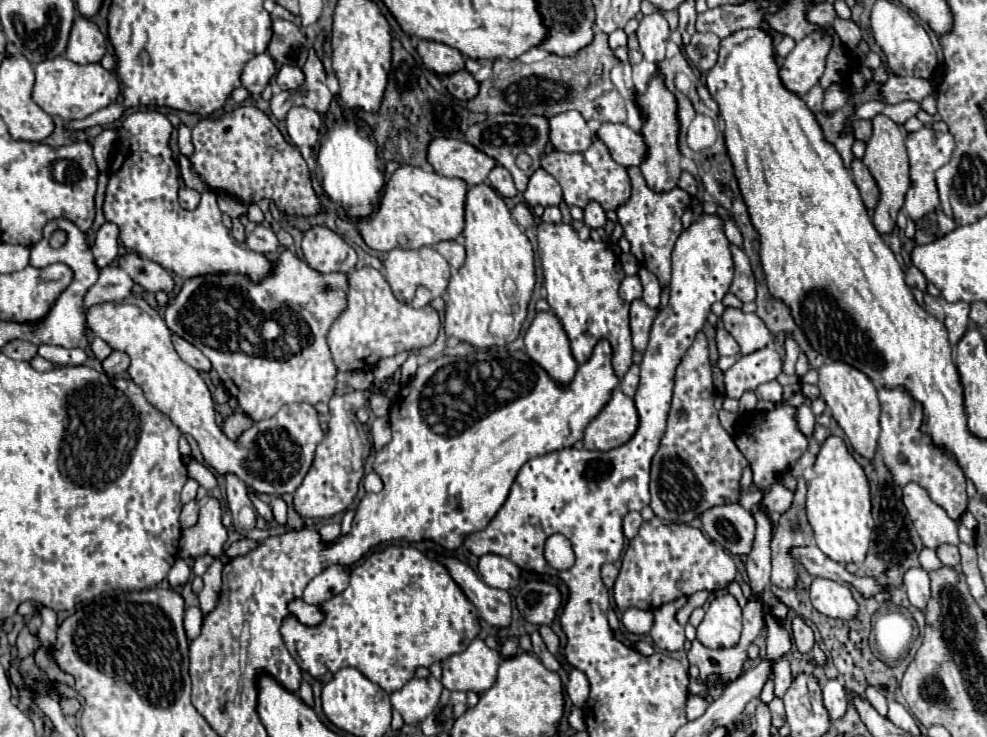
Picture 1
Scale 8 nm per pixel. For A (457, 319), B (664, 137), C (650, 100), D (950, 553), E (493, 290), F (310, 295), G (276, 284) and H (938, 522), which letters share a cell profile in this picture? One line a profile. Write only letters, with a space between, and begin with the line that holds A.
A E
B C
D
F G
H

